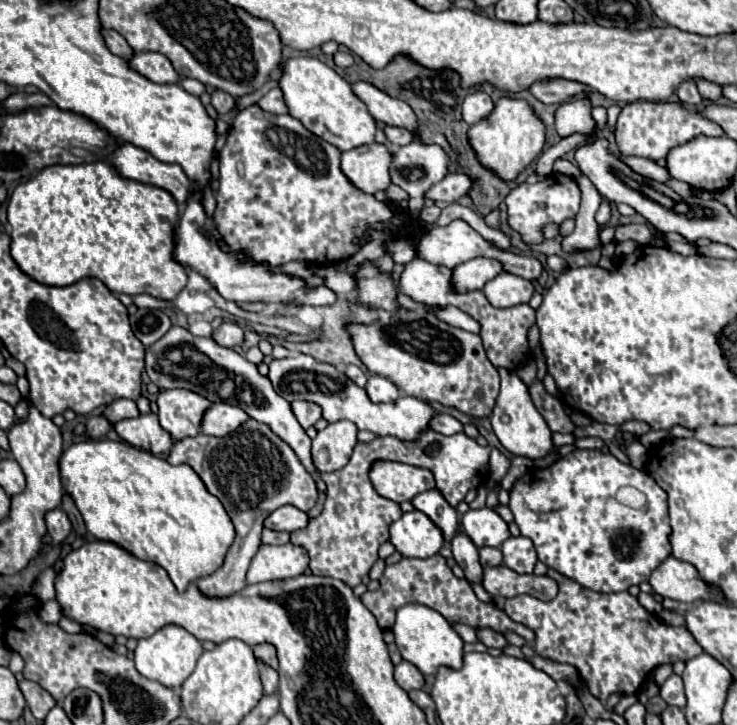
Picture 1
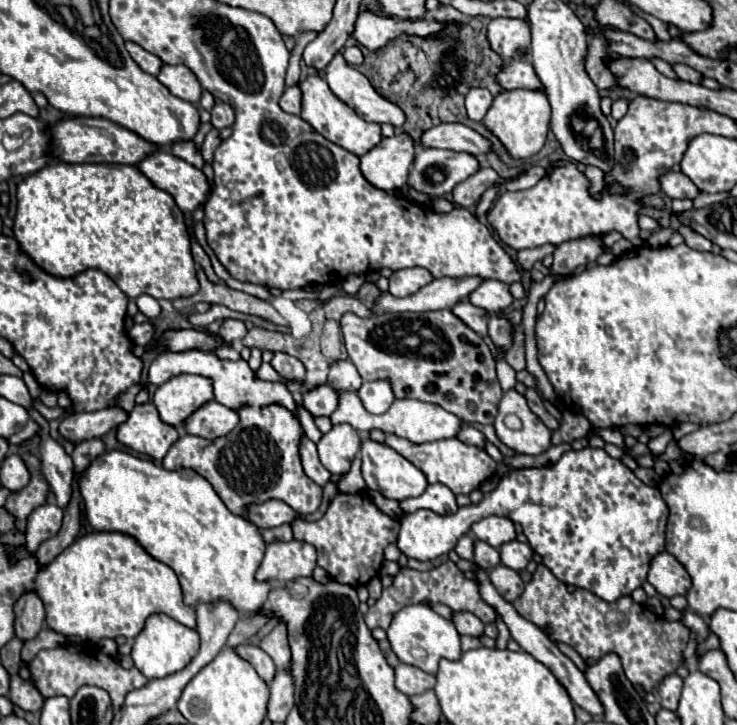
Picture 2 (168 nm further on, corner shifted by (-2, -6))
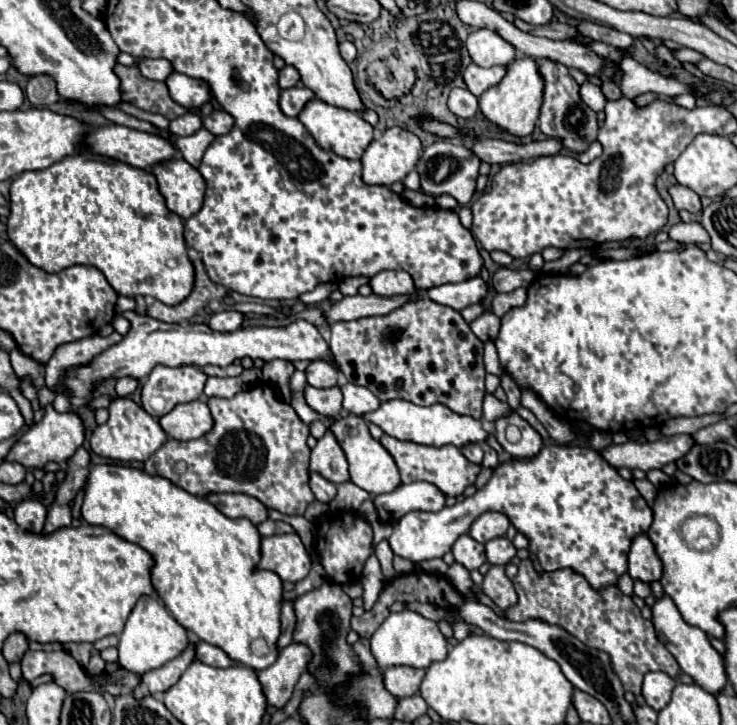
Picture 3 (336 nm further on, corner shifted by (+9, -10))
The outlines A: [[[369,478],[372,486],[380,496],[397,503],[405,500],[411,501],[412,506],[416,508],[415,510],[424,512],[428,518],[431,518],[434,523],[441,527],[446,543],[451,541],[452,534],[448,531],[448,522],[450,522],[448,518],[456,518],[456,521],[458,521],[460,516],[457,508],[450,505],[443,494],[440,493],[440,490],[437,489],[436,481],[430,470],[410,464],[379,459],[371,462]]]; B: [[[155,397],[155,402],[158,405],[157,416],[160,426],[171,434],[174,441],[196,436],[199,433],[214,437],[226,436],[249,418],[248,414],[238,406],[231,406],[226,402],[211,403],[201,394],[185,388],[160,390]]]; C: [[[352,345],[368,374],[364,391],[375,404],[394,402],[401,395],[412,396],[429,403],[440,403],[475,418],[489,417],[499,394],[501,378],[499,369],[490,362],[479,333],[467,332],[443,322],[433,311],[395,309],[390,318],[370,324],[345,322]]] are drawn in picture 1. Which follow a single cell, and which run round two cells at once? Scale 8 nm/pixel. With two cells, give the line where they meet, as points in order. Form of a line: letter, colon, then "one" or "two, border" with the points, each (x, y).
A: two, border (436, 488), (431, 487), (418, 493), (411, 501)
B: two, border (211, 403), (201, 415), (201, 432)
C: two, border (368, 375), (375, 373), (387, 377), (402, 393)

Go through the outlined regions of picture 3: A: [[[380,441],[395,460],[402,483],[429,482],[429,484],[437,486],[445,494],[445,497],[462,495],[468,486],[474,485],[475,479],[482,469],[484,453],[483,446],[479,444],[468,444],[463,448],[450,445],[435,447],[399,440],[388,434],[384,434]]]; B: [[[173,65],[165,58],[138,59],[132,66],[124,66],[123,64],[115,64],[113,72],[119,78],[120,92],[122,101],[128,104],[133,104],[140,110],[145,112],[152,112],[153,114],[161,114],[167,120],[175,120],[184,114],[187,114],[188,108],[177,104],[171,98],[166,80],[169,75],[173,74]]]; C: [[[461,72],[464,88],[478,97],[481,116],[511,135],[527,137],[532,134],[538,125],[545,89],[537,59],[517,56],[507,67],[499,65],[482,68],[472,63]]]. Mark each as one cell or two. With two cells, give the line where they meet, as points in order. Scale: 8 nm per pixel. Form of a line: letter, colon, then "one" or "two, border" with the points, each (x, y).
A: two, border (460, 448), (460, 451), (470, 461), (481, 465)
B: two, border (136, 63), (135, 65), (146, 77), (165, 81)
C: two, border (506, 67), (500, 81), (489, 86), (477, 96)

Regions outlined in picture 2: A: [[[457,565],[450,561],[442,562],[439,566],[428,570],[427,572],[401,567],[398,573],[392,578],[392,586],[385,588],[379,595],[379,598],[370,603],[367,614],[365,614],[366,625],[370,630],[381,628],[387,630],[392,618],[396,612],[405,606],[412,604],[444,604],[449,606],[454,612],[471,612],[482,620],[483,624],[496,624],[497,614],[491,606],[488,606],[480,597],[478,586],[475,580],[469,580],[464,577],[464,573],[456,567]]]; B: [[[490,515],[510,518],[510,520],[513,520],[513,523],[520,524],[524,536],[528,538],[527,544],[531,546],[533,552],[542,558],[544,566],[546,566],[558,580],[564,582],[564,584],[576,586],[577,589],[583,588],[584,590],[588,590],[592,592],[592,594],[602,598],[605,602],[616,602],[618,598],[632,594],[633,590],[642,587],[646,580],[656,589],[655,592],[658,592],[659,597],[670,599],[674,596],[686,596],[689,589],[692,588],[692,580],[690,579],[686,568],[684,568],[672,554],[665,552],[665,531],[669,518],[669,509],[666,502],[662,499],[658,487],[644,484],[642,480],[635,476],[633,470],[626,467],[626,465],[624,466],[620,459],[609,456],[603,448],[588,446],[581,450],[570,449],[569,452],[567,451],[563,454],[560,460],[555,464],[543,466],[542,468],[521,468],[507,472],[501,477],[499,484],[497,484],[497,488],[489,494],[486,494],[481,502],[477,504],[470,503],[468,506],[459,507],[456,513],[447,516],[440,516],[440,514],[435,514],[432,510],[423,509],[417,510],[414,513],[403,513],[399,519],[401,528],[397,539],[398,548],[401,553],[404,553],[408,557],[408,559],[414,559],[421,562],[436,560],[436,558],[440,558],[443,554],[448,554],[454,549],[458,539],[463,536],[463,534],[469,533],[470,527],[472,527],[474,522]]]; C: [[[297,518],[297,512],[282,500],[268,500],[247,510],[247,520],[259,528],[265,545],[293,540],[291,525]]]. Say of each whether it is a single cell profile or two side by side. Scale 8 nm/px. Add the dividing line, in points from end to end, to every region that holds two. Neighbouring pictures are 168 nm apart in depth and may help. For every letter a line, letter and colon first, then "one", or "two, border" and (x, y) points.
A: one
B: two, border (664, 551), (660, 551), (652, 558), (647, 571), (647, 579)
C: two, border (290, 525), (283, 523), (275, 527), (264, 528), (261, 531)

